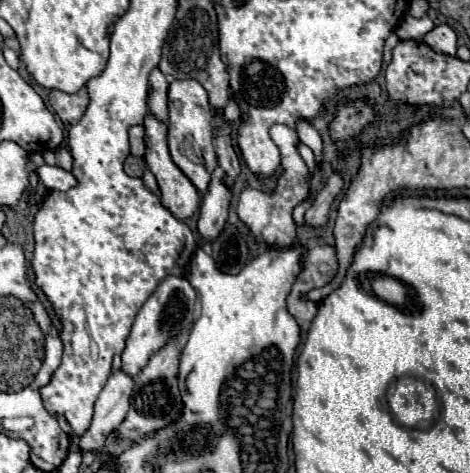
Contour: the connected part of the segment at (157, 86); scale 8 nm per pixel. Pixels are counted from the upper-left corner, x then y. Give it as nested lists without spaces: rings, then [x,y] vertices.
[[[156,67],[150,73],[150,93],[148,93],[148,111],[158,121],[168,119],[168,81]]]

